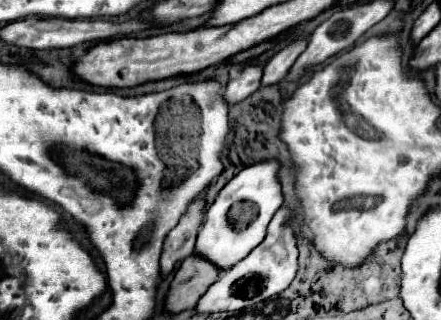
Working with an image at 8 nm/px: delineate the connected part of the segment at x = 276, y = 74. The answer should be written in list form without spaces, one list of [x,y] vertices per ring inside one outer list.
[[[296,40],[292,44],[288,44],[286,48],[282,48],[278,54],[274,54],[266,66],[264,66],[264,76],[262,76],[262,86],[272,86],[278,84],[290,70],[290,66],[294,64],[294,60],[302,54],[302,50],[306,48],[308,40]]]

